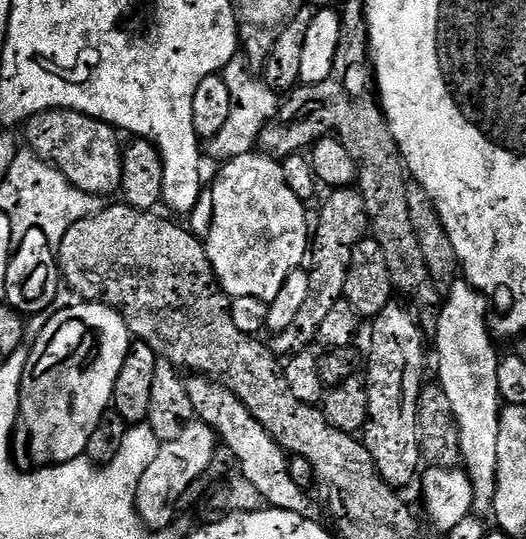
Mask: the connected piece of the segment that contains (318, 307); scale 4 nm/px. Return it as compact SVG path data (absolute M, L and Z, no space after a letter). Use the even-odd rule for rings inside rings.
M356 187L339 188L328 193L321 217L315 220L315 235L311 240L311 264L307 302L303 302L295 322L287 326L271 340L273 353L279 358L288 358L295 352L306 351L316 341L319 326L323 326L326 315L335 307L335 302L343 299L347 270L351 266L351 256L360 240L366 239L369 232L369 215L360 191Z

